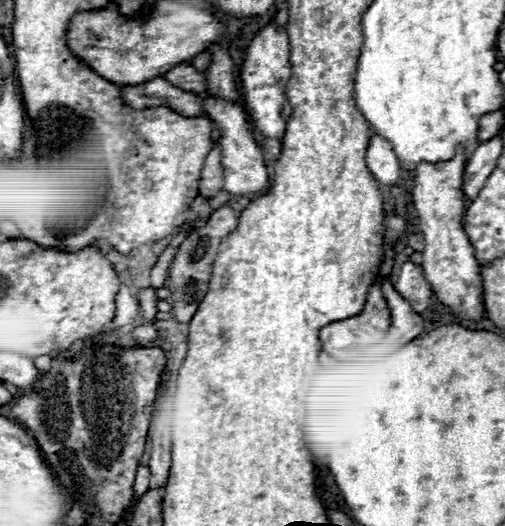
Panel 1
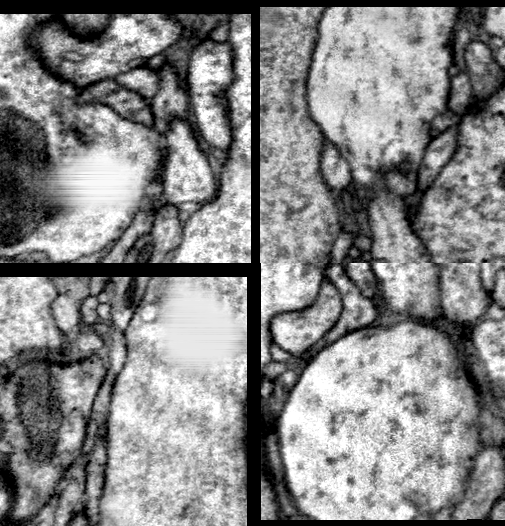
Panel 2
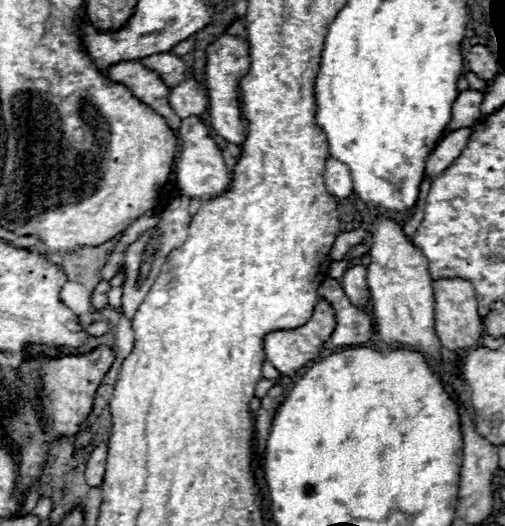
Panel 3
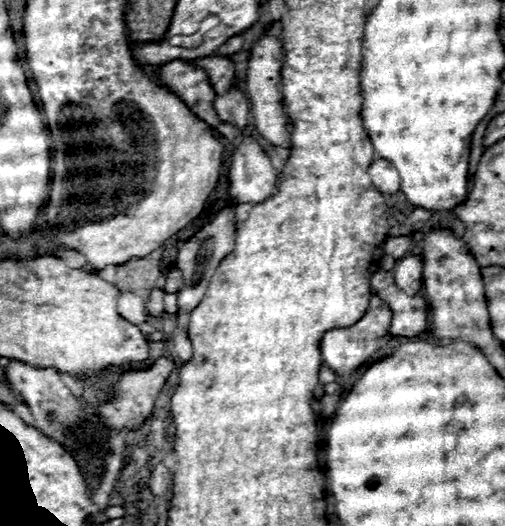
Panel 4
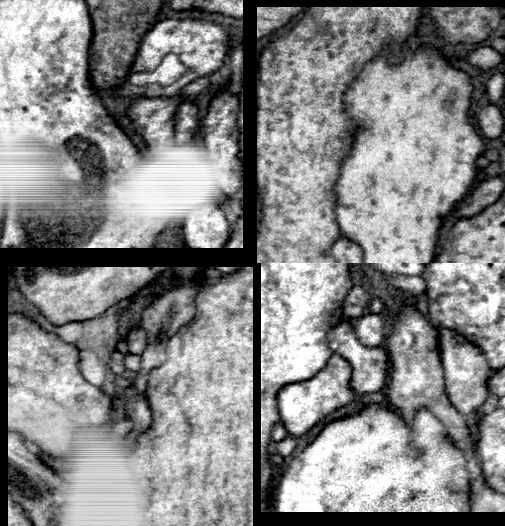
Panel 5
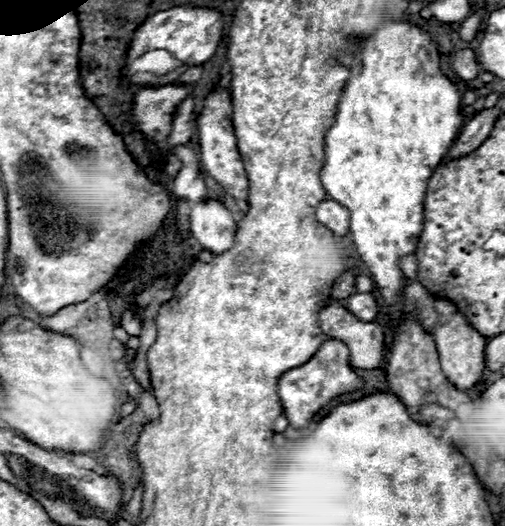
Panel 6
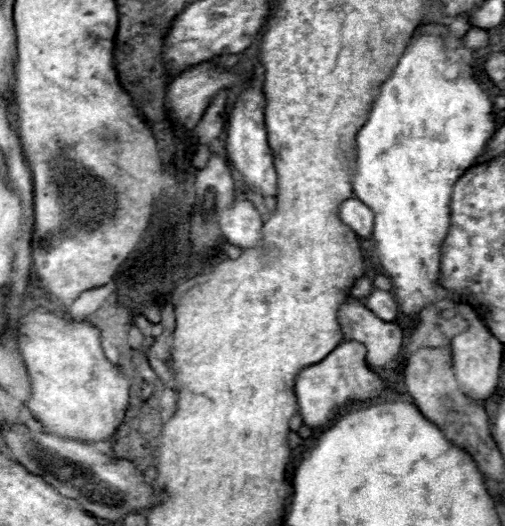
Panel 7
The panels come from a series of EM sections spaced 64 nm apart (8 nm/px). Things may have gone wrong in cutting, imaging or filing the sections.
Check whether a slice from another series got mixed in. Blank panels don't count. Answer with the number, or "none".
none

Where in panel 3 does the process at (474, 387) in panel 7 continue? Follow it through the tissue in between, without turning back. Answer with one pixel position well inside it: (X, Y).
(458, 326)

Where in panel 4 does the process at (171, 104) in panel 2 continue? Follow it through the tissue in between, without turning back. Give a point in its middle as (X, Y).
(232, 109)

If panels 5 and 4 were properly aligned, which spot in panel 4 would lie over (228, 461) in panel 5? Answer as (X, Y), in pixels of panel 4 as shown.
(275, 396)

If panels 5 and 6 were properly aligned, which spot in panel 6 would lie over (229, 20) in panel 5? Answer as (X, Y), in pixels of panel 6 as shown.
(214, 11)

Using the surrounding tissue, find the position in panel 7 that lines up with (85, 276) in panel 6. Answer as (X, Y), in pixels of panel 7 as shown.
(107, 261)

